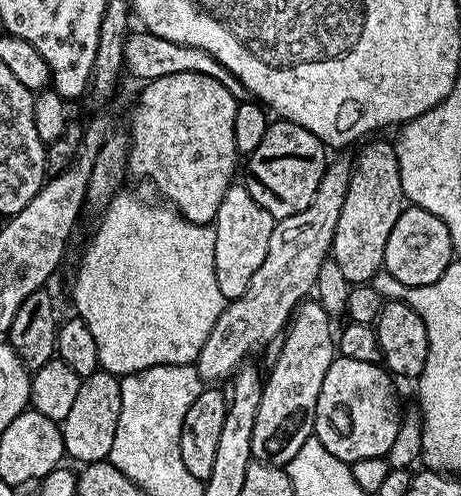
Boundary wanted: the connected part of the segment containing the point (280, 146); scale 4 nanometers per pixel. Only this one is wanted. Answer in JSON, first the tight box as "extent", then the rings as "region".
{"extent":[243,120,327,219],"region":[[[274,120],[267,127],[259,147],[248,154],[249,178],[244,178],[243,184],[255,203],[275,219],[299,215],[299,211],[307,211],[311,199],[315,199],[315,191],[319,191],[319,183],[327,168],[325,153],[325,144],[311,135],[311,131],[299,127],[299,123]]]}

